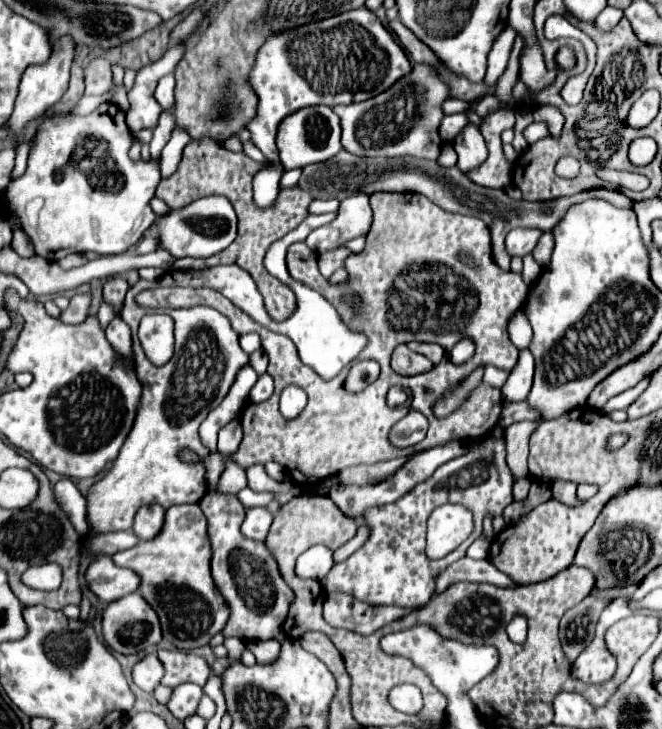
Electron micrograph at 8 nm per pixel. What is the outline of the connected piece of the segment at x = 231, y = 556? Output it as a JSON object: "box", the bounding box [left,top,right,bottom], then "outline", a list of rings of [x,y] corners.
{"box":[200,498,294,644],"outline":[[[204,498],[204,506],[200,508],[210,522],[208,536],[212,542],[212,578],[232,610],[230,622],[224,628],[224,636],[238,636],[246,640],[278,640],[282,644],[286,640],[282,624],[288,616],[288,608],[294,600],[294,592],[288,588],[288,584],[280,576],[278,564],[272,552],[266,548],[266,544],[250,540],[240,532],[240,526],[246,516],[246,508],[242,506],[240,500],[234,500],[234,498]]]}

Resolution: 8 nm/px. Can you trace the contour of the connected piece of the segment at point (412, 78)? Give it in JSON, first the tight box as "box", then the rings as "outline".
{"box":[334,62,450,160],"outline":[[[418,62],[386,92],[366,102],[334,106],[342,126],[342,146],[356,156],[416,156],[436,160],[442,150],[442,140],[438,134],[438,126],[444,118],[442,102],[448,98],[450,88],[440,80],[436,68]]]}

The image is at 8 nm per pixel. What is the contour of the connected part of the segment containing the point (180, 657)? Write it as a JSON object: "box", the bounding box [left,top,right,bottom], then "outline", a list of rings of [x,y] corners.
{"box":[158,650,210,688],"outline":[[[160,650],[158,658],[166,670],[164,678],[160,680],[164,686],[176,688],[184,682],[194,682],[198,686],[204,686],[206,680],[210,678],[210,666],[206,664],[204,658],[200,658],[196,654]]]}

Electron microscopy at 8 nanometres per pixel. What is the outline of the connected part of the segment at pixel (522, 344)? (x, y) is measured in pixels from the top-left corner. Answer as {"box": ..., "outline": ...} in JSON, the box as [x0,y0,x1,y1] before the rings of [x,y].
{"box":[508,310,532,350],"outline":[[[518,310],[518,312],[514,314],[514,320],[510,320],[508,332],[510,332],[510,340],[512,340],[520,350],[530,346],[530,342],[532,342],[532,328],[530,328],[530,322],[526,320],[526,316],[524,316],[522,310]]]}

